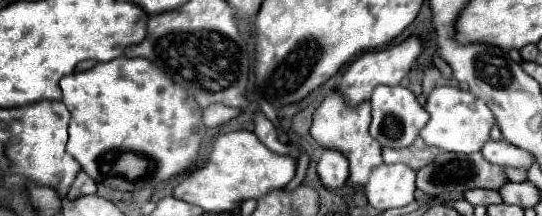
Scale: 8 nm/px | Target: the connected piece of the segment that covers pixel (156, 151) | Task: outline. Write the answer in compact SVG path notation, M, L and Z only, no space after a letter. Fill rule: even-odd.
M118 57L116 61L98 63L90 71L66 75L60 81L60 89L62 89L62 103L70 111L70 127L68 127L70 139L68 139L66 151L80 163L82 171L86 171L96 183L104 183L104 185L108 185L112 189L120 189L120 191L136 191L142 187L152 187L152 185L162 183L162 181L170 179L172 175L184 171L198 155L200 141L206 131L206 127L200 119L200 107L196 105L194 97L186 93L186 89L182 85L174 83L166 73L156 69L146 59ZM112 151L132 151L136 155L148 157L150 161L154 161L154 171L150 173L150 177L144 177L144 179L118 181L118 177L112 177L110 173L104 171L106 155Z

